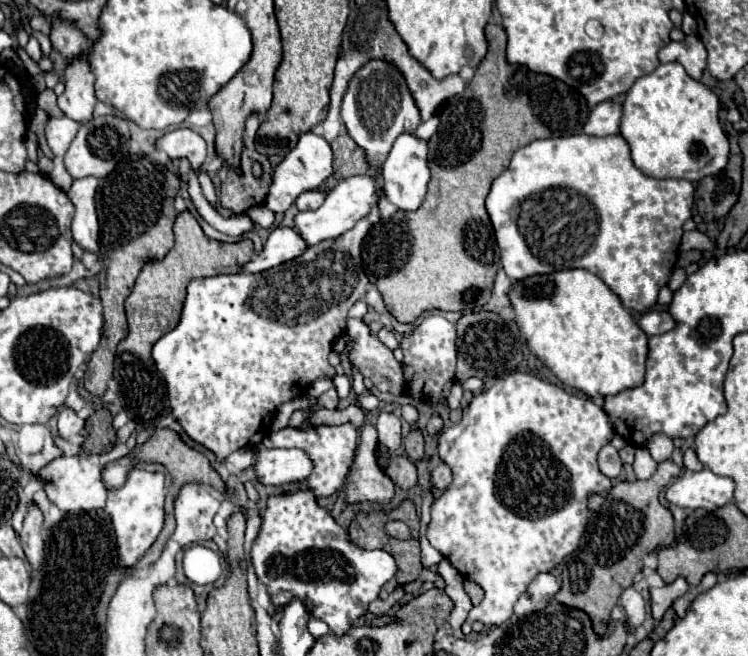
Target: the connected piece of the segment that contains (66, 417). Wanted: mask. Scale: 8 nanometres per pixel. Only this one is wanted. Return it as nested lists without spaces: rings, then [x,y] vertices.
[[[65,408],[59,412],[57,416],[57,426],[59,426],[59,434],[61,438],[71,438],[73,434],[79,434],[85,430],[85,420],[79,418],[75,414],[75,410],[71,408]]]

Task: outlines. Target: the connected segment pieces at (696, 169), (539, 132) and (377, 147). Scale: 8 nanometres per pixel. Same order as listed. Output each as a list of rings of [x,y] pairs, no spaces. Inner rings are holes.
[[[679,62],[661,64],[657,70],[647,76],[641,76],[631,86],[623,102],[619,134],[631,146],[631,158],[635,166],[647,176],[685,178],[695,182],[699,178],[717,174],[729,162],[729,138],[719,124],[719,98],[709,86],[701,84],[699,80],[693,80]]]
[[[489,24],[485,28],[485,36],[489,42],[489,52],[485,60],[479,64],[475,78],[465,86],[465,90],[451,98],[449,104],[445,104],[445,108],[439,114],[439,130],[429,140],[431,182],[421,208],[407,214],[399,210],[391,218],[379,220],[365,238],[365,272],[369,280],[377,286],[377,290],[383,294],[387,310],[399,322],[413,322],[427,310],[455,310],[467,314],[489,302],[495,272],[499,266],[499,248],[495,250],[495,232],[485,210],[485,198],[489,194],[493,180],[509,166],[511,154],[521,146],[527,146],[539,138],[579,134],[589,118],[587,100],[575,88],[547,74],[525,72],[525,68],[517,68],[507,62],[507,34],[503,26]],[[501,142],[509,142],[509,152],[503,148]]]
[[[371,60],[367,62],[361,70],[355,72],[355,76],[351,78],[349,82],[349,88],[347,88],[347,94],[343,98],[343,106],[341,106],[341,116],[343,116],[343,122],[347,126],[347,132],[349,136],[355,140],[355,144],[359,148],[365,150],[365,160],[369,164],[369,170],[371,170],[371,176],[375,178],[377,182],[377,188],[379,188],[379,182],[381,182],[381,168],[383,168],[383,162],[387,160],[387,154],[395,142],[395,138],[399,134],[415,134],[421,118],[419,118],[419,110],[409,94],[409,88],[403,80],[403,76],[397,72],[397,68],[389,62],[383,62],[383,60]]]

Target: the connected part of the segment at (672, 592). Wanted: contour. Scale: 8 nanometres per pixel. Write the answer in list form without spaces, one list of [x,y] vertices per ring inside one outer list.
[[[677,578],[673,584],[667,584],[663,588],[651,588],[651,616],[655,620],[661,620],[665,610],[679,598],[687,592],[687,582],[685,578]]]

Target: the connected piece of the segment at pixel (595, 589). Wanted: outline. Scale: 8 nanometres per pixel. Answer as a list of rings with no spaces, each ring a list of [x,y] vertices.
[[[665,460],[657,466],[657,472],[647,480],[619,482],[607,494],[603,506],[597,512],[591,512],[587,522],[581,548],[563,560],[561,572],[561,590],[555,596],[559,604],[583,610],[591,622],[593,630],[603,636],[607,630],[611,608],[617,604],[621,592],[633,584],[635,574],[643,568],[643,558],[657,550],[665,548],[675,540],[673,534],[673,516],[667,508],[659,504],[659,492],[669,486],[669,482],[679,476],[679,468]]]

